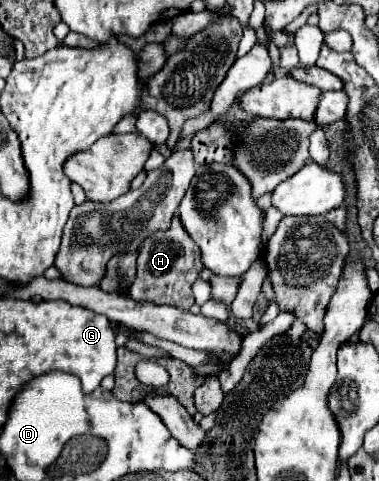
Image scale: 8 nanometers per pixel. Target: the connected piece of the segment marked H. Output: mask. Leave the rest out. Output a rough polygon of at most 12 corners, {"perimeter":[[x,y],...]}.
{"perimeter":[[171,219],[139,249],[135,301],[193,305],[203,263]]}

